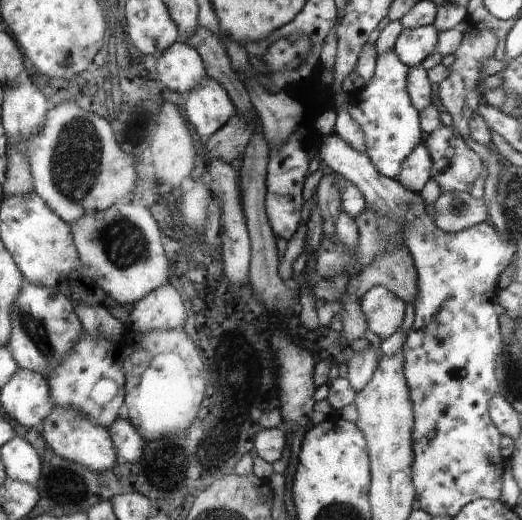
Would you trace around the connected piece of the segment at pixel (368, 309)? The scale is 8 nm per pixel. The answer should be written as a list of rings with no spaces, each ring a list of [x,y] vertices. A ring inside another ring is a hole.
[[[383,286],[367,290],[360,299],[360,306],[366,315],[368,329],[384,341],[404,322],[405,301]]]

